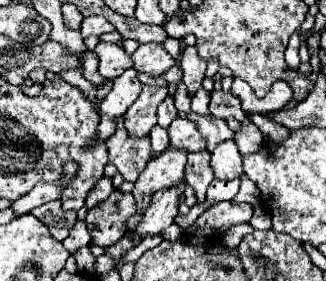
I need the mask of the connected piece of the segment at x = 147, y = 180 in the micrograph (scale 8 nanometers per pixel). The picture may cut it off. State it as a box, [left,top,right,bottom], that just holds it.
[127,146,187,230]

